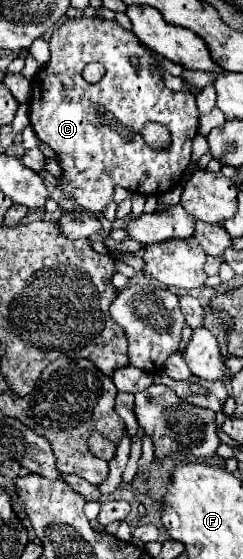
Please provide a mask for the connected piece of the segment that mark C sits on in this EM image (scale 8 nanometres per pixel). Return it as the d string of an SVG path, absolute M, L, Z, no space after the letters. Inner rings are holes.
M88 16L66 20L52 34L50 52L52 58L44 68L48 82L34 84L34 92L30 98L30 124L36 130L36 136L58 156L58 166L62 168L62 178L58 178L58 186L66 194L66 198L74 200L84 210L98 214L112 200L116 186L144 196L160 196L174 188L182 180L190 164L192 140L198 134L200 112L196 108L194 94L168 90L160 78L162 68L150 56L152 50L146 48L134 32L124 30L118 22ZM132 56L138 56L138 68L130 62ZM90 62L100 62L106 68L106 76L98 84L88 84L82 78L82 70ZM144 122L158 122L166 126L172 134L172 146L168 150L148 148L140 134Z

